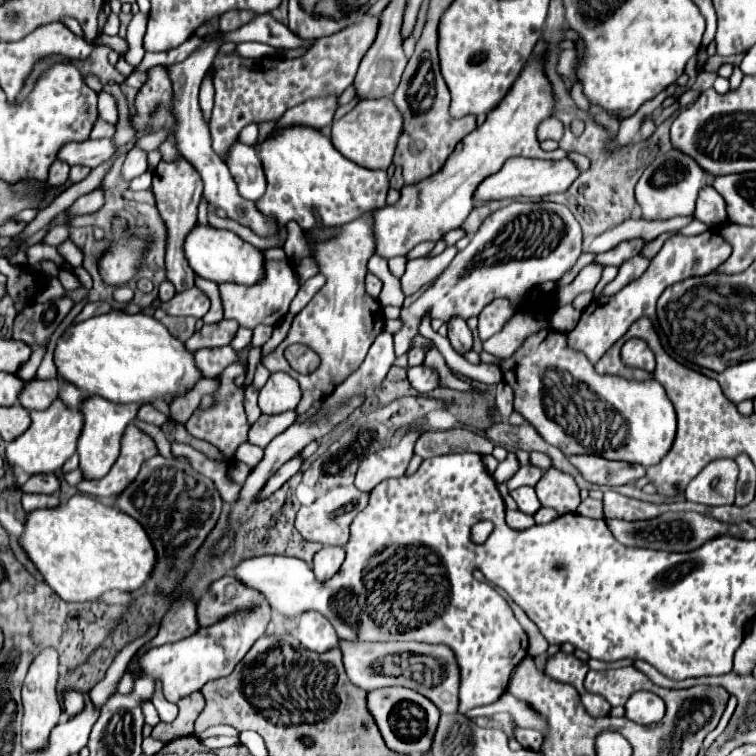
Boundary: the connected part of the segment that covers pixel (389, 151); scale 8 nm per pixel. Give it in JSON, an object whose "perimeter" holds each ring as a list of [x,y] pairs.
{"perimeter":[[[360,101],[350,113],[332,123],[332,143],[350,161],[366,169],[388,169],[402,131],[400,111],[390,101]]]}

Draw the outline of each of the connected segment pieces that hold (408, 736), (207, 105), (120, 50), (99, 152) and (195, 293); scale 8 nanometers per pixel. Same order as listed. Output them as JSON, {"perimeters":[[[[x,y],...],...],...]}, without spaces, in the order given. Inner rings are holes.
{"perimeters":[[[[384,687],[384,689],[368,691],[366,705],[368,705],[368,713],[374,717],[380,729],[384,743],[392,751],[414,755],[414,753],[426,753],[430,749],[432,735],[440,719],[440,711],[430,699],[406,687]]],[[[206,75],[202,81],[202,87],[200,87],[200,107],[202,107],[206,121],[210,121],[212,105],[214,105],[214,87],[212,87],[212,77]]],[[[103,34],[91,42],[93,45],[106,45],[110,46],[114,51],[120,55],[124,55],[128,50],[128,43],[125,39],[117,36],[108,36]]],[[[88,139],[84,143],[68,143],[60,149],[58,159],[64,159],[68,165],[86,165],[96,167],[102,161],[110,159],[116,151],[112,139]]],[[[198,287],[177,293],[168,303],[156,301],[154,305],[158,309],[162,307],[168,315],[198,315],[198,317],[202,317],[204,313],[208,313],[208,297]],[[200,297],[202,297],[202,303],[200,303]]]]}

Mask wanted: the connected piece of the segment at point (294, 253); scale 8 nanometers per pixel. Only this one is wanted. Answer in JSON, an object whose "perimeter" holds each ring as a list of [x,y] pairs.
{"perimeter":[[[294,221],[287,224],[289,235],[283,245],[283,250],[290,260],[301,259],[311,256],[311,249],[307,244],[304,233]]]}

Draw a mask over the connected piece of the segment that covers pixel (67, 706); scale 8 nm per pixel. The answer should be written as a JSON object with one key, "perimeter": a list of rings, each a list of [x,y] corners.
{"perimeter":[[[64,689],[62,691],[62,705],[64,705],[64,717],[76,715],[76,711],[80,711],[80,707],[84,705],[84,695],[76,689]]]}

